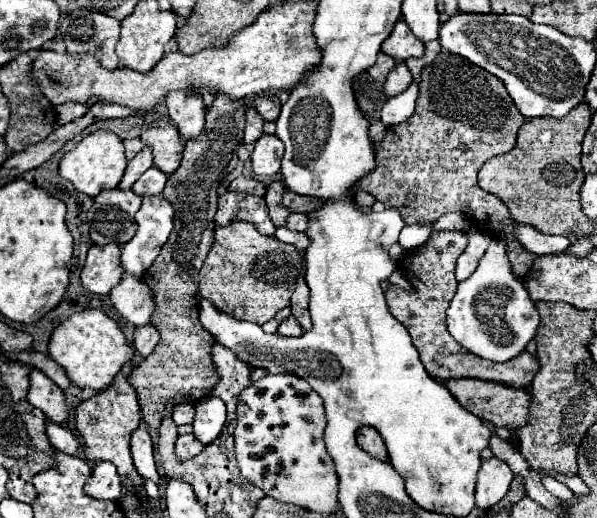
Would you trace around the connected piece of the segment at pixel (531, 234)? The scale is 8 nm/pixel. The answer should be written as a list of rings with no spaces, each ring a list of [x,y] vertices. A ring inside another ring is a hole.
[[[518,224],[514,228],[516,240],[524,242],[524,248],[532,254],[560,254],[570,246],[570,240],[566,236],[552,236],[536,232],[534,228],[526,228],[524,224]]]

